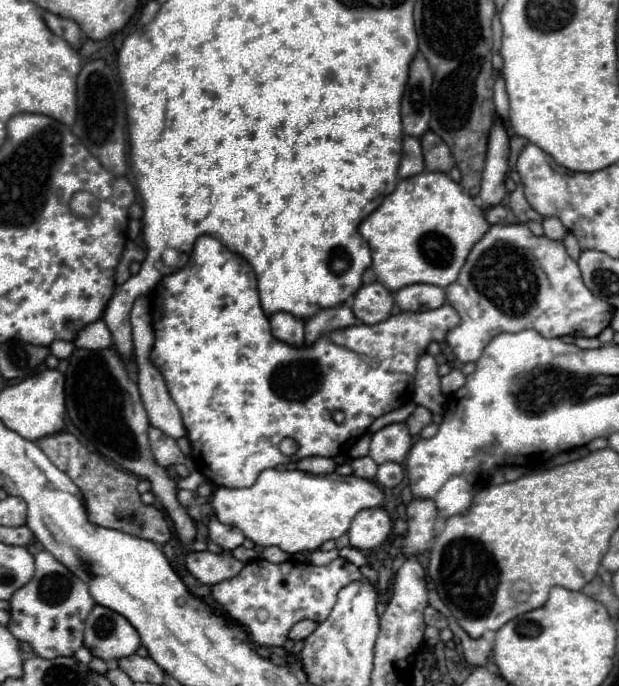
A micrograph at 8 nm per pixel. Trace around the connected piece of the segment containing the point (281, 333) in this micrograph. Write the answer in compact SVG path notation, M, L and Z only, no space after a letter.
M278 311L270 315L270 325L272 325L272 335L276 339L294 347L304 345L304 321L302 319L290 313Z

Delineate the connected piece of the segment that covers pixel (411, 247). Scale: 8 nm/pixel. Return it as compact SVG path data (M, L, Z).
M424 171L402 179L394 193L360 223L360 233L372 251L372 269L388 291L412 283L448 287L456 281L468 251L490 229L480 207L446 173Z

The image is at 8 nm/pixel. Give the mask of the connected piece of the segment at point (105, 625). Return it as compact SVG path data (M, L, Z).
M96 605L86 619L84 645L94 657L104 661L116 661L136 653L140 647L140 635L120 613Z

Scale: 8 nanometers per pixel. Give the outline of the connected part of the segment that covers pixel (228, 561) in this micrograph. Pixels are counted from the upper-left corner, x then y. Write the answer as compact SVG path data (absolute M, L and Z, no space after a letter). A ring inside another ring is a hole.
M192 551L186 557L186 569L204 585L216 585L224 579L232 579L244 567L242 561L234 559L228 551L210 553L210 551Z

